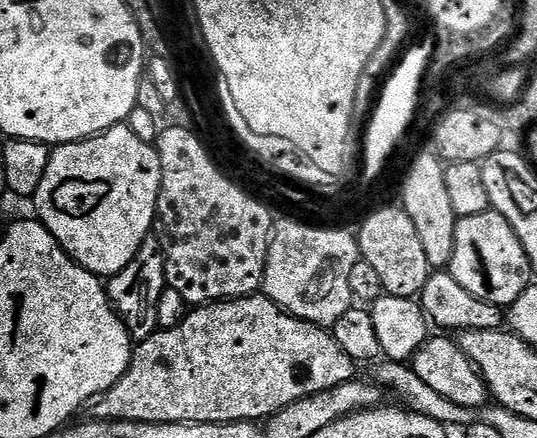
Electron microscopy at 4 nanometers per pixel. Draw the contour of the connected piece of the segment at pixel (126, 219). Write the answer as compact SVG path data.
M125 123L97 137L57 145L34 198L35 216L76 264L101 279L120 273L153 232L162 183L155 144L138 139Z

